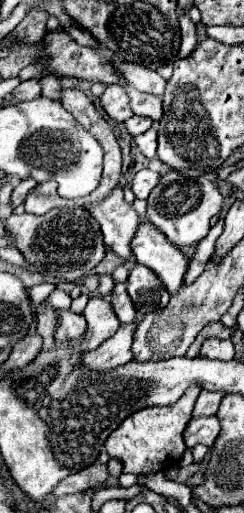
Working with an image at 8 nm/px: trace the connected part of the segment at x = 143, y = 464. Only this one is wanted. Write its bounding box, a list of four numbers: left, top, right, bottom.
[106,388,200,474]

